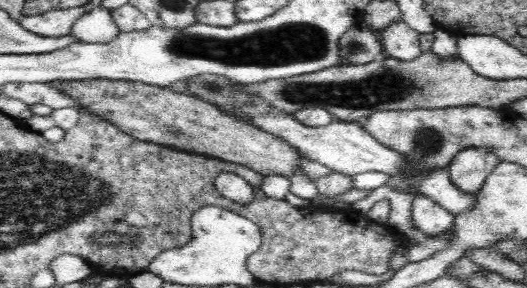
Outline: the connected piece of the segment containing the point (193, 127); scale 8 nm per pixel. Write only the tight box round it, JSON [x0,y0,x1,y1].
[51,79,303,180]

